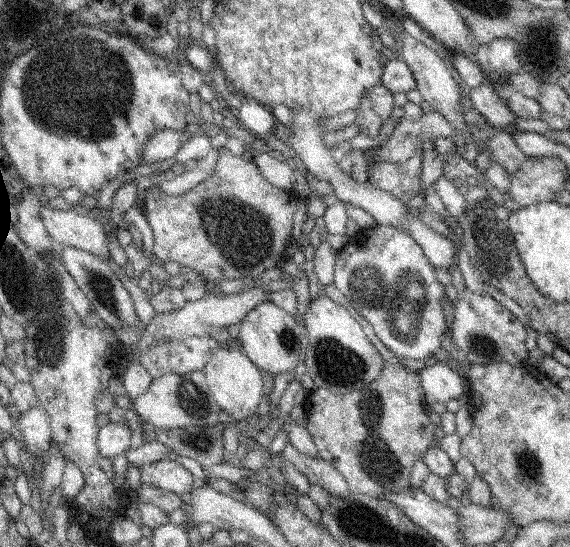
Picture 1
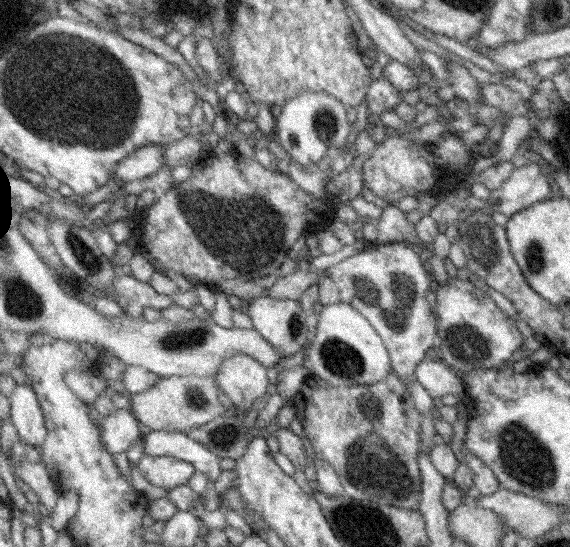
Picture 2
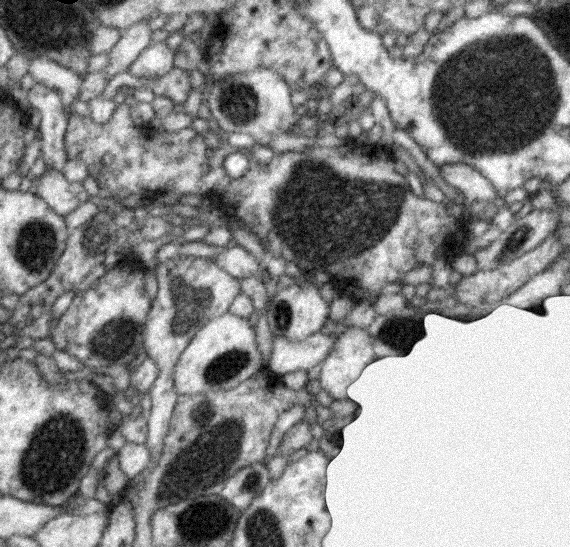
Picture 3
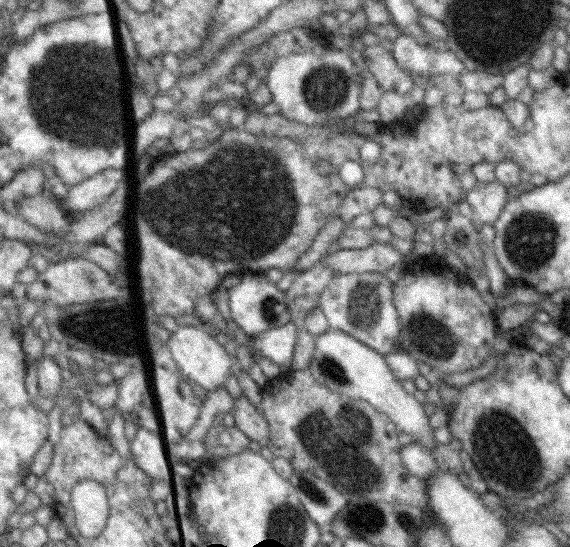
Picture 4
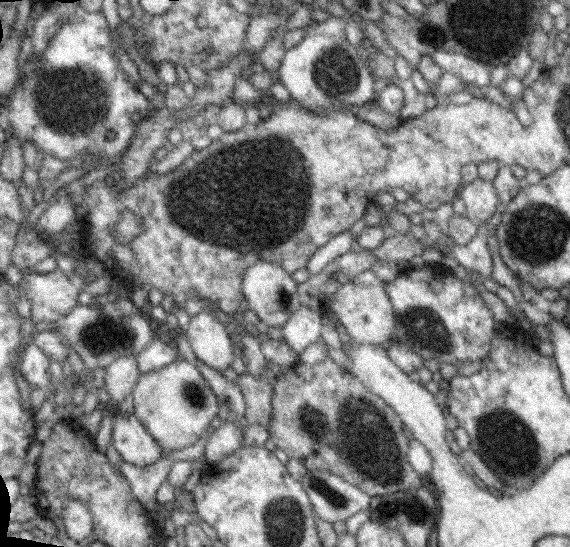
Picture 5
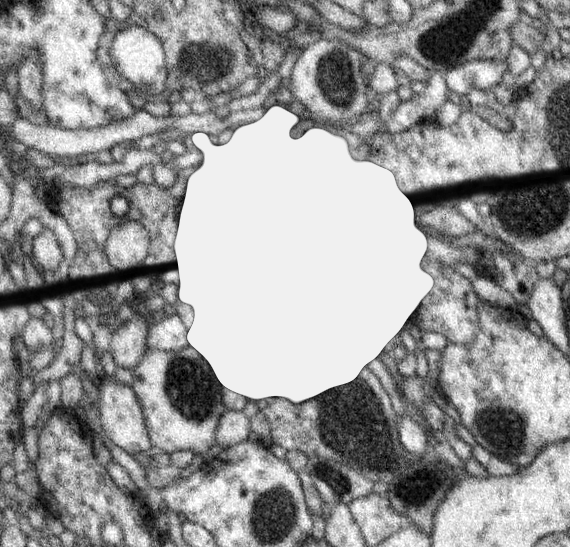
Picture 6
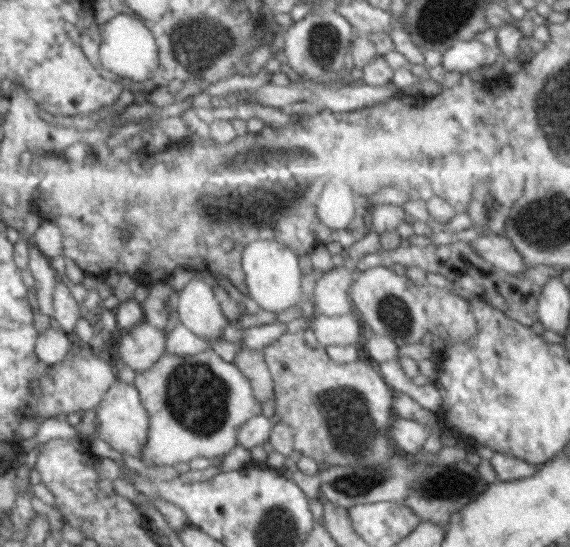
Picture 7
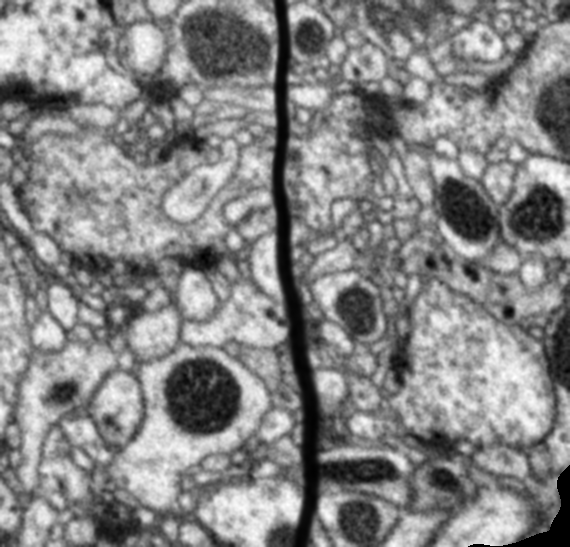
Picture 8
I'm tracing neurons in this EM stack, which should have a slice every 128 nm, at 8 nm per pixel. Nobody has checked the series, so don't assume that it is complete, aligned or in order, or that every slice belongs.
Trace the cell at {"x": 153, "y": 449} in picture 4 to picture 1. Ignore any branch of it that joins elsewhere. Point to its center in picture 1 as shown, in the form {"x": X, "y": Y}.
{"x": 166, "y": 474}

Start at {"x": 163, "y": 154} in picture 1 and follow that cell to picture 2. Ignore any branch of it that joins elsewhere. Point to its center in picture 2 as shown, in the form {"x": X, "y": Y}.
{"x": 146, "y": 163}

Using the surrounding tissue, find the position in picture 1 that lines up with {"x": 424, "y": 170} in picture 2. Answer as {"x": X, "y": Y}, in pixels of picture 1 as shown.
{"x": 425, "y": 164}

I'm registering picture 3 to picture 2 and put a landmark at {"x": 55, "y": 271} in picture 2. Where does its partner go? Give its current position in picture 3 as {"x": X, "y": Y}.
{"x": 516, "y": 279}

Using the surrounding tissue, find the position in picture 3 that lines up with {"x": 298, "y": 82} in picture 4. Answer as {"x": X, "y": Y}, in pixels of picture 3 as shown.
{"x": 261, "y": 80}

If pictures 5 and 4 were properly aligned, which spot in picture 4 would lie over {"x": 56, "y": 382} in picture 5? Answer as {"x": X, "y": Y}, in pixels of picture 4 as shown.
{"x": 70, "y": 379}

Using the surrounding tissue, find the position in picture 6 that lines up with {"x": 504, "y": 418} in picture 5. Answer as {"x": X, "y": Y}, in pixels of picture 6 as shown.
{"x": 502, "y": 407}

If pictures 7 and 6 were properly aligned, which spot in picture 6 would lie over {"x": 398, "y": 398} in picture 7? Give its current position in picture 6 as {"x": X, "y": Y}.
{"x": 388, "y": 381}

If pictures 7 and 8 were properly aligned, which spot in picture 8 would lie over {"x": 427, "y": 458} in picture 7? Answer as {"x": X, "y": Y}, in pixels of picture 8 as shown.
{"x": 400, "y": 458}

